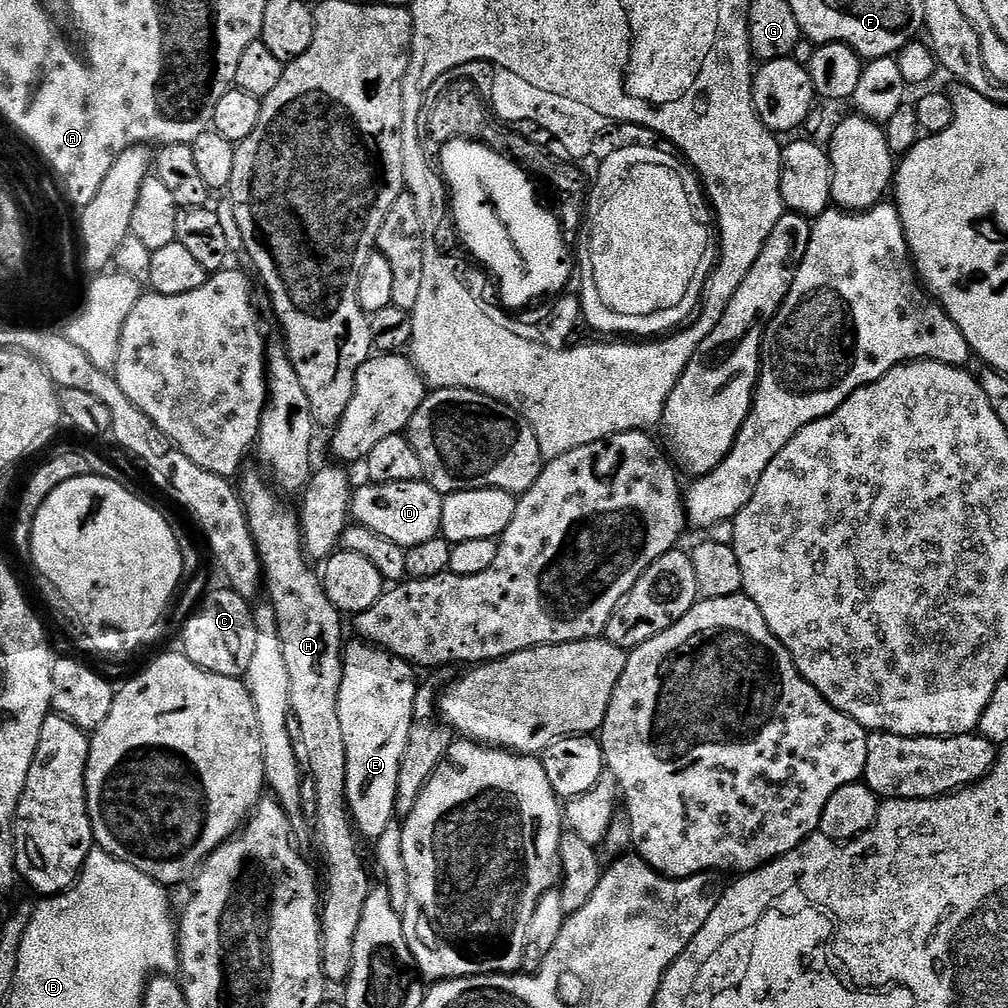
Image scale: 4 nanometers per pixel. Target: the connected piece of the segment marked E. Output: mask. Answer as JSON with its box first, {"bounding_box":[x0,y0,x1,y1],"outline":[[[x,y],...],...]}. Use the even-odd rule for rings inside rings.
{"bounding_box":[338,638,417,842],"outline":[[[359,638],[344,649],[338,718],[346,741],[346,798],[355,831],[375,842],[397,819],[398,770],[414,718],[417,669],[402,658]]]}

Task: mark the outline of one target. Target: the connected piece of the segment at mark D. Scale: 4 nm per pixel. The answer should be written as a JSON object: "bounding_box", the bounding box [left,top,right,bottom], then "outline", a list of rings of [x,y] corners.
{"bounding_box":[350,480,444,550],"outline":[[[424,480],[389,484],[364,482],[360,489],[353,491],[350,516],[355,523],[374,530],[374,534],[382,534],[382,538],[390,538],[390,542],[407,550],[441,535],[443,505],[444,497]]]}

